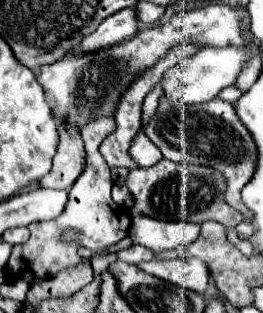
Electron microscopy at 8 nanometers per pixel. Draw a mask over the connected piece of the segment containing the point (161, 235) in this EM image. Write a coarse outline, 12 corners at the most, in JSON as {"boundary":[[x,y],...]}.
{"boundary":[[133,217],[133,245],[167,251],[197,239],[191,221]]}

